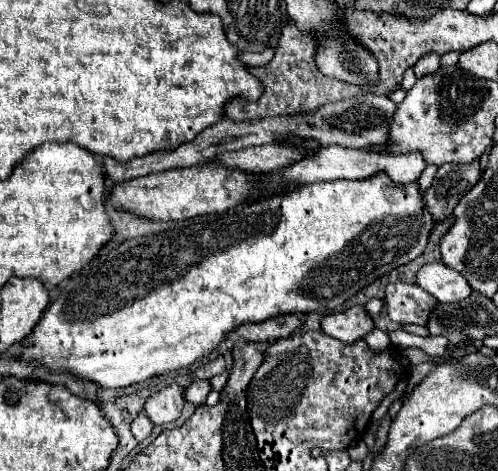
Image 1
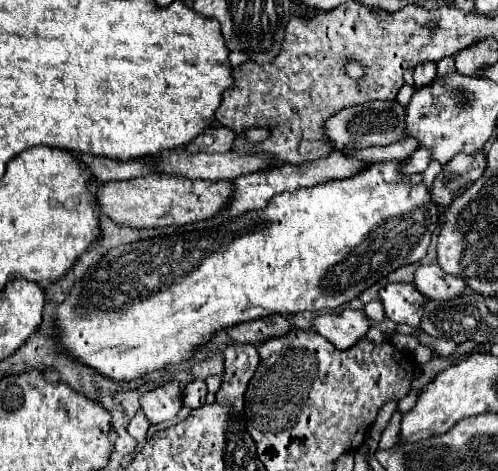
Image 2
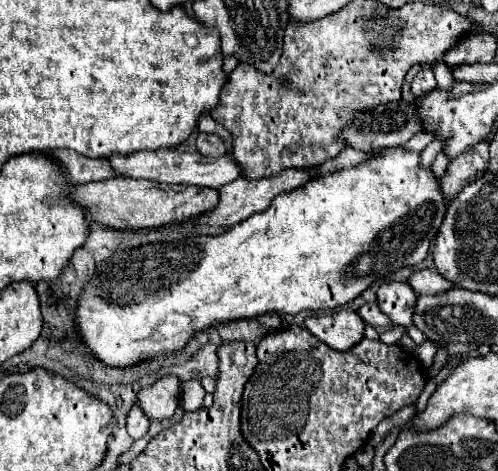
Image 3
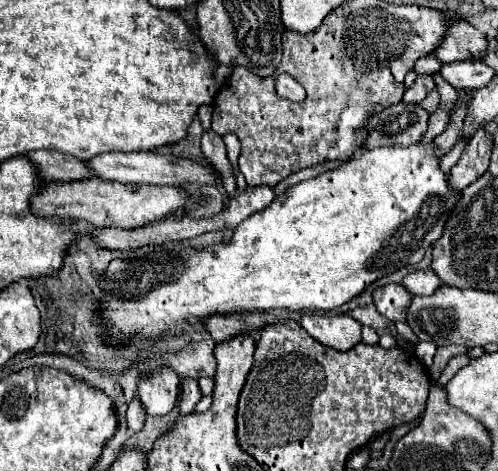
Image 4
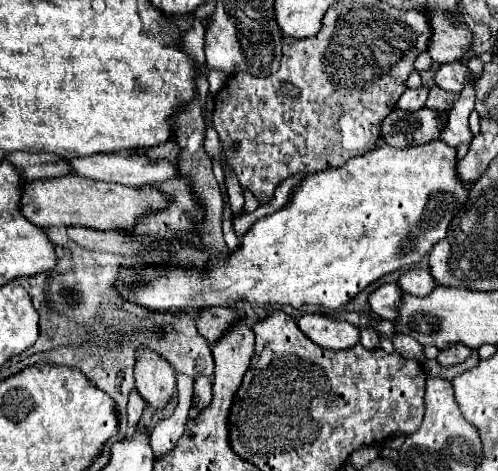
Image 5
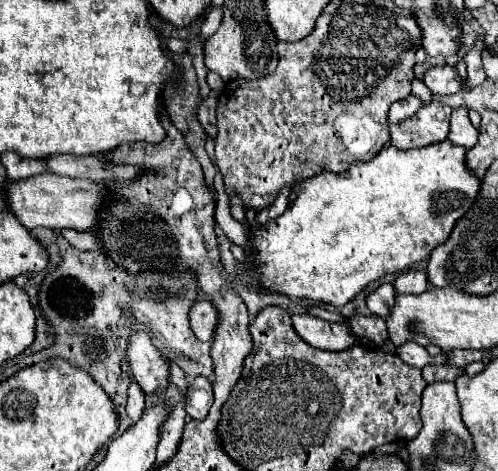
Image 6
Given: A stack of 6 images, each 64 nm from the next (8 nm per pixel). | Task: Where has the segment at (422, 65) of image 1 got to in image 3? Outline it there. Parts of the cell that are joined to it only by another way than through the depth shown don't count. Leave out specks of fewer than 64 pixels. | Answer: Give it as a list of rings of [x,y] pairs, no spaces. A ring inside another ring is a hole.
[[[422,70],[422,72],[418,72],[418,76],[412,80],[412,94],[414,94],[414,98],[420,98],[420,96],[424,96],[426,92],[432,92],[434,88],[436,88],[436,80],[434,80],[432,70]]]

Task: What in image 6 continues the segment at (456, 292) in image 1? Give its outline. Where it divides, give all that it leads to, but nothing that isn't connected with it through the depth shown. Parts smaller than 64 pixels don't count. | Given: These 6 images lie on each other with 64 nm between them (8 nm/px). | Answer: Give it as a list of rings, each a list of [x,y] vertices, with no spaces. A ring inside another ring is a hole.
[[[422,270],[404,272],[394,280],[394,288],[398,294],[420,294],[428,288],[426,272],[422,272]]]

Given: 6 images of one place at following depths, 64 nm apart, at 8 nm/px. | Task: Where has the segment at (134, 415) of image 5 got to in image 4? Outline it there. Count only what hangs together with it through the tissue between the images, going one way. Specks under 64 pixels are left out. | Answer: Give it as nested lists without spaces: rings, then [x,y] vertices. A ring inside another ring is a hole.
[[[134,398],[128,406],[128,428],[132,432],[138,432],[138,430],[142,430],[142,426],[144,426],[144,408],[142,408],[140,400]]]

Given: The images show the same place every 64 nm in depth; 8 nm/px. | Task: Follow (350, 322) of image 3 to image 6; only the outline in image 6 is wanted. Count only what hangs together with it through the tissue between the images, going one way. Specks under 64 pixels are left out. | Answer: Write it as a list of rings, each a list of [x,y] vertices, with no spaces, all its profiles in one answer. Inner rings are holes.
[[[294,314],[292,316],[294,332],[310,346],[318,350],[346,350],[354,344],[354,336],[344,324],[326,322],[322,318],[310,314]]]

